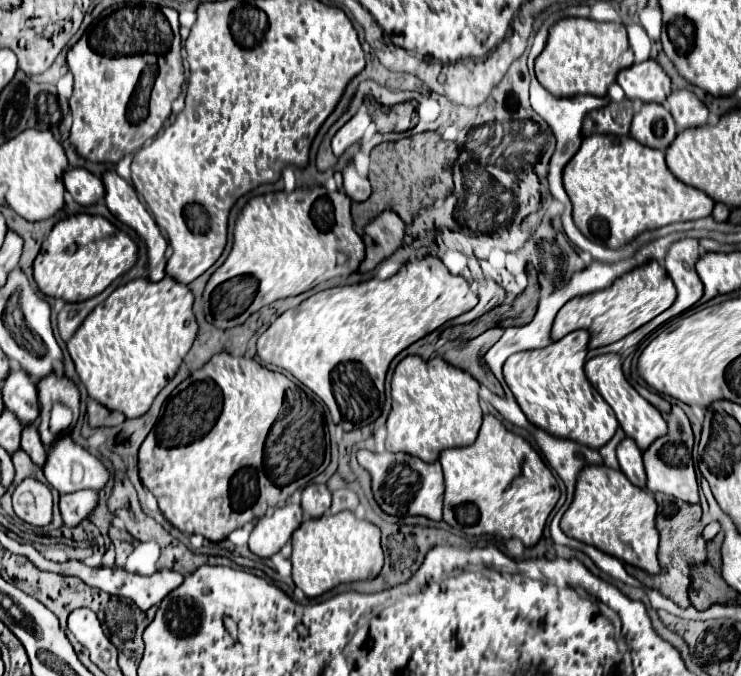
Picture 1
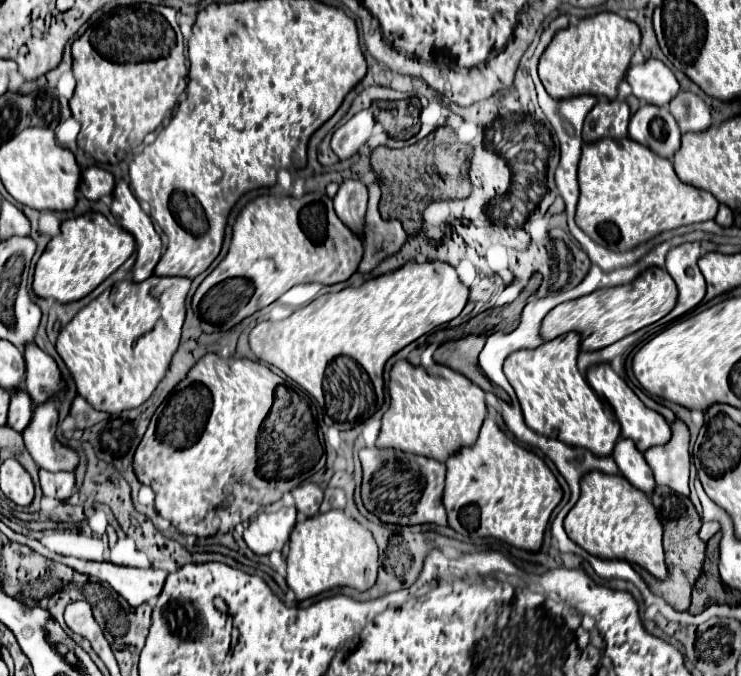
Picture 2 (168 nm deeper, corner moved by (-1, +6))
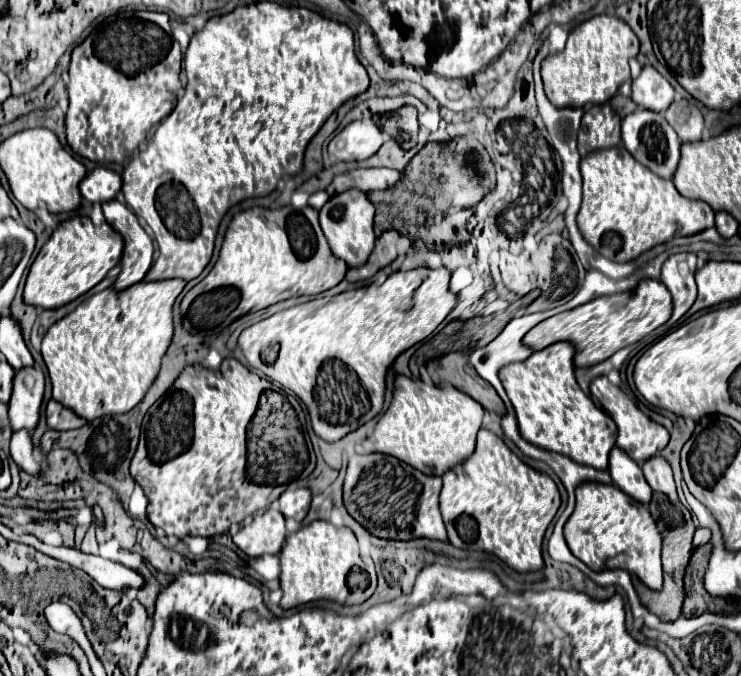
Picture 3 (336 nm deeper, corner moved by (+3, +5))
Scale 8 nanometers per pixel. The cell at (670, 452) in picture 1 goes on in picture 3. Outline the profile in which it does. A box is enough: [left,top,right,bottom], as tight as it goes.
[643,453,677,497]

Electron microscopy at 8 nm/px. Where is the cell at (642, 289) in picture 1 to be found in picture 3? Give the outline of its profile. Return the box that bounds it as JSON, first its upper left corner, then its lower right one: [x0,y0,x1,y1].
[523,279,673,367]

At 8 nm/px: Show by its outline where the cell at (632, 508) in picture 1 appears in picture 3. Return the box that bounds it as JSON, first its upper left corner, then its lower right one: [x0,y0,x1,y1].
[565,481,662,589]

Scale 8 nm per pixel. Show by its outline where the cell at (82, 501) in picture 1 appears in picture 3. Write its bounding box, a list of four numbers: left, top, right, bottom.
[11,431,43,477]

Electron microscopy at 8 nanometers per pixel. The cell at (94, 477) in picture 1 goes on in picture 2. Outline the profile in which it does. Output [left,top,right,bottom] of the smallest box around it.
[21,398,79,472]

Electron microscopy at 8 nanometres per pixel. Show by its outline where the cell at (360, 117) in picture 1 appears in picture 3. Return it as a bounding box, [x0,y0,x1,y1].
[329,119,381,161]

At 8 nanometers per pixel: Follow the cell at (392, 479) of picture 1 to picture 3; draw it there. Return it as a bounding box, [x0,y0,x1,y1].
[343,453,447,539]

